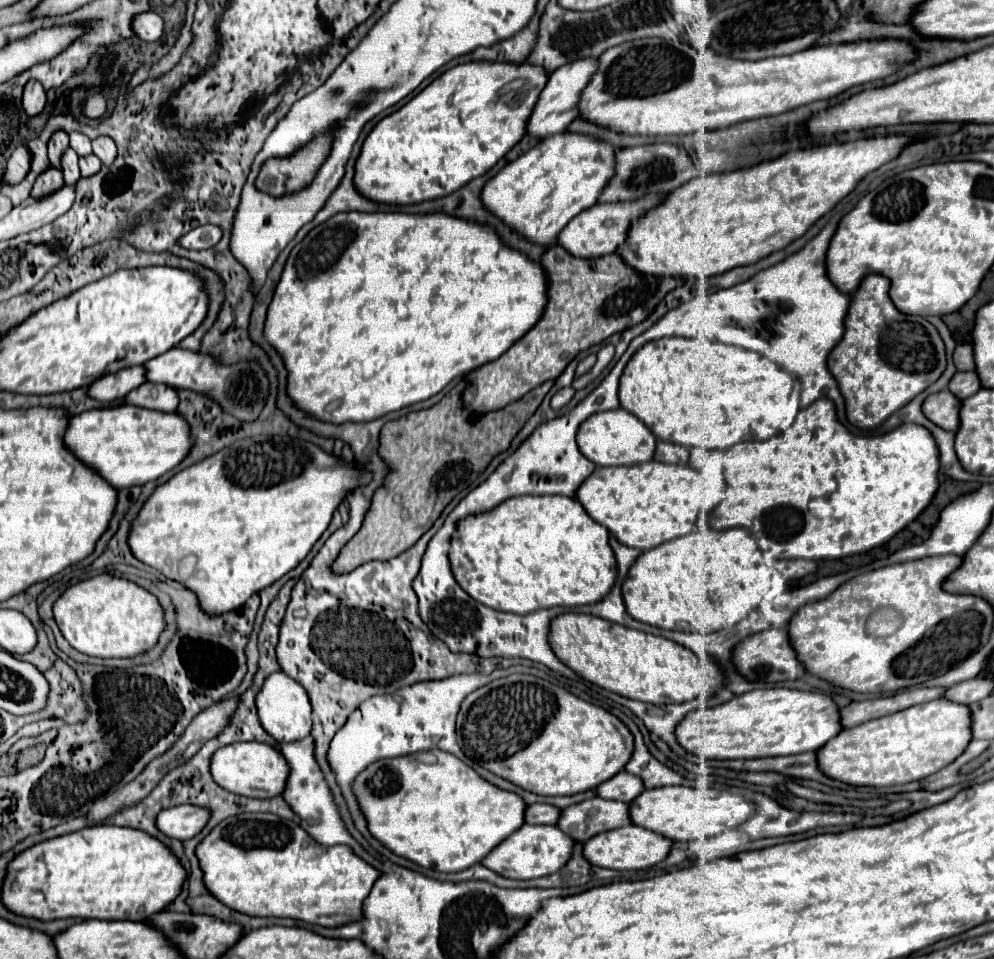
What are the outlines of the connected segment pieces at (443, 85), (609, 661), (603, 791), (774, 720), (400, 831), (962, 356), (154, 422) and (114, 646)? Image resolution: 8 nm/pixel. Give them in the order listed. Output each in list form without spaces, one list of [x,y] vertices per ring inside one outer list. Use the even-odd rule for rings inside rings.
[[[472,61],[448,69],[404,107],[384,117],[376,129],[372,129],[362,145],[360,157],[356,159],[356,189],[360,189],[364,197],[372,197],[372,201],[384,201],[388,205],[420,203],[458,191],[468,181],[484,175],[524,137],[526,121],[546,81],[548,75],[544,75],[544,69],[532,65]],[[514,79],[524,79],[526,83],[522,89],[500,95],[498,91]]]
[[[564,613],[554,617],[548,641],[556,657],[578,677],[628,699],[644,703],[684,703],[694,697],[712,697],[724,685],[724,675],[712,659],[700,663],[692,651],[674,641],[628,629],[594,615]]]
[[[620,771],[612,781],[604,781],[604,785],[594,789],[594,793],[602,799],[614,799],[624,803],[630,803],[642,791],[644,791],[642,781],[636,775],[630,775],[626,771]]]
[[[754,689],[716,705],[690,711],[676,727],[676,741],[704,761],[710,759],[758,759],[818,751],[842,731],[838,705],[822,695],[798,689]]]
[[[422,751],[394,759],[374,761],[356,775],[352,793],[364,813],[368,831],[394,855],[404,857],[420,867],[436,869],[442,873],[464,871],[480,863],[496,845],[524,825],[524,801],[516,793],[508,793],[484,781],[474,769],[446,751]]]
[[[968,343],[956,345],[956,349],[954,349],[954,365],[956,365],[958,371],[972,371],[972,369],[976,369],[974,353],[972,353],[972,347]]]
[[[134,405],[92,409],[72,415],[64,435],[66,449],[76,451],[84,465],[96,469],[114,489],[142,485],[174,469],[190,453],[188,423],[176,413],[158,413]]]
[[[106,573],[68,587],[54,601],[52,613],[64,639],[76,651],[92,657],[134,657],[148,651],[164,629],[164,613],[152,593]]]

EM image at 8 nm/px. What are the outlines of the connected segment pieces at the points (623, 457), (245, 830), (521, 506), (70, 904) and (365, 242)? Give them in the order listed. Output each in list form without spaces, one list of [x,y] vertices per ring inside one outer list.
[[[624,409],[594,413],[580,425],[576,433],[576,441],[584,457],[588,457],[598,467],[646,463],[652,459],[656,449],[656,437],[652,435],[652,431],[648,431],[648,427],[638,417],[632,417],[632,413]]]
[[[240,813],[220,821],[196,847],[196,857],[204,873],[206,889],[226,907],[256,917],[290,917],[310,925],[338,927],[360,919],[362,901],[368,897],[380,871],[364,863],[346,845],[322,847],[294,821],[282,819],[274,813]]]
[[[564,495],[510,497],[488,513],[460,519],[456,535],[450,541],[448,559],[454,579],[474,601],[518,615],[558,605],[576,607],[596,603],[606,597],[616,581],[616,559],[608,545],[608,529],[592,521],[574,497]]]
[[[94,825],[46,839],[18,853],[6,869],[2,901],[12,913],[50,919],[124,919],[144,921],[176,899],[186,871],[158,839],[142,831]]]
[[[338,213],[326,223],[314,227],[304,237],[304,241],[300,241],[290,251],[282,277],[274,289],[274,297],[268,305],[264,321],[264,341],[268,341],[284,361],[284,367],[288,371],[286,393],[296,409],[304,411],[310,417],[316,417],[318,421],[328,421],[334,425],[342,425],[348,421],[362,423],[408,407],[412,403],[424,401],[442,391],[454,377],[462,377],[464,373],[470,373],[480,365],[498,359],[512,343],[516,343],[528,329],[532,329],[538,323],[538,317],[546,305],[544,293],[544,269],[540,269],[538,263],[532,263],[526,255],[504,247],[490,227],[450,217],[444,213]]]

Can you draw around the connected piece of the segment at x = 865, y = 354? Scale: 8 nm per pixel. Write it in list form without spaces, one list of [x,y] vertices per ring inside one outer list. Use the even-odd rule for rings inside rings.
[[[868,275],[850,297],[846,333],[828,357],[828,369],[846,399],[850,425],[858,429],[878,427],[902,409],[946,369],[944,343],[932,323],[918,315],[900,313],[888,297],[890,281]]]

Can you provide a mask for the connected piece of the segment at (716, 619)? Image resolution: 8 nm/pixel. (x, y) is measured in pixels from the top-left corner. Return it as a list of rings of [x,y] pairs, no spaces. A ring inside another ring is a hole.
[[[698,529],[684,537],[678,537],[676,541],[666,541],[656,549],[642,551],[630,567],[626,581],[622,583],[622,593],[628,615],[636,621],[660,629],[674,629],[678,621],[686,621],[692,631],[714,633],[730,629],[732,625],[742,621],[752,609],[756,609],[760,597],[766,593],[764,587],[768,583],[770,569],[762,563],[758,543],[746,529]]]

